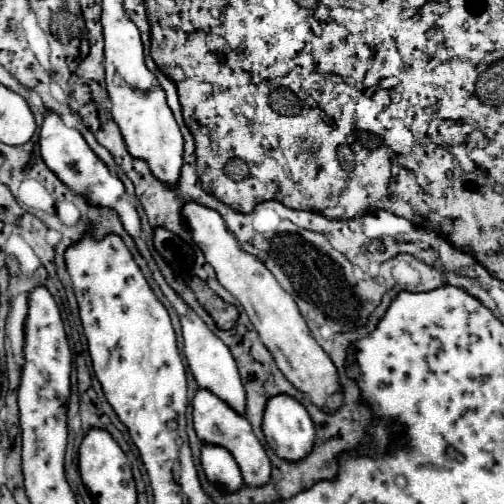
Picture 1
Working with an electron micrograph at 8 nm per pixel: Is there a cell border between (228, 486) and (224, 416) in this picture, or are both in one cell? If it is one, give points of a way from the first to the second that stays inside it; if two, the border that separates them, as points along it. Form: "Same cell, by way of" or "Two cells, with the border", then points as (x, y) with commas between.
Two cells, with the border (203, 445), (222, 446), (223, 448), (226, 448), (231, 453), (231, 456), (233, 456), (235, 462), (237, 462), (239, 468), (241, 469), (244, 485)

